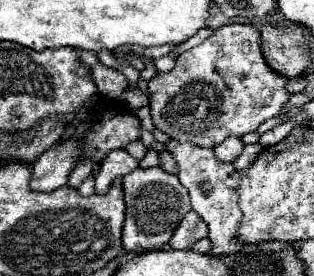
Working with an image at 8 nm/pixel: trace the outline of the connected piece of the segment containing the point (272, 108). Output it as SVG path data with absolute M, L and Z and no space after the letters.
M227 25L217 29L201 45L179 55L171 73L159 73L155 79L149 81L153 125L165 131L171 139L189 141L197 147L215 147L231 135L241 137L245 133L257 131L261 123L275 117L289 99L289 93L285 89L287 79L267 69L259 41L259 29L249 25Z

